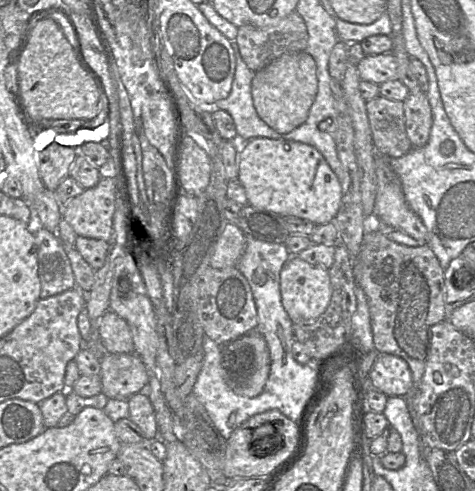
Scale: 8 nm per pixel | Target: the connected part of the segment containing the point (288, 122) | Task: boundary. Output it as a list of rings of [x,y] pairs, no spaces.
[[[305,51],[282,54],[254,72],[251,81],[257,115],[278,133],[291,132],[305,122],[317,89],[316,63]]]

